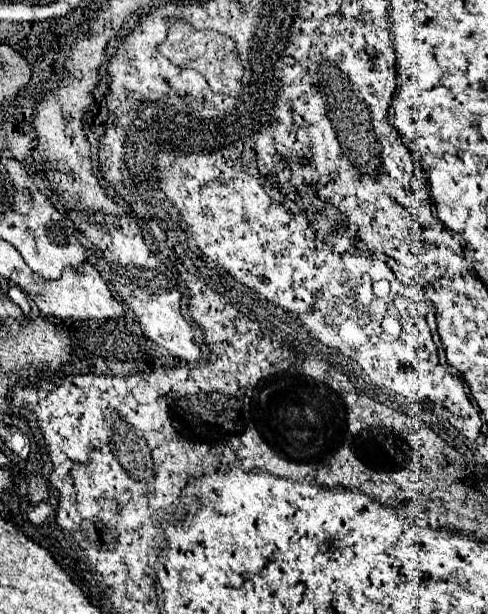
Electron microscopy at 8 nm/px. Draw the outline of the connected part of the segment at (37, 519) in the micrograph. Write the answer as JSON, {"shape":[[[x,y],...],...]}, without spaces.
{"shape":[[[48,501],[38,503],[28,514],[28,520],[34,526],[41,526],[52,511],[52,505]]]}

